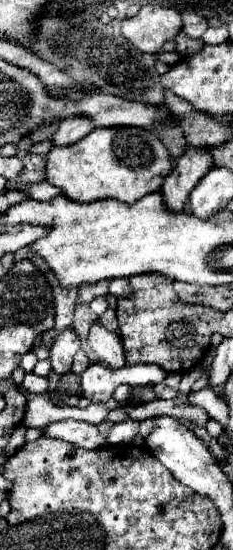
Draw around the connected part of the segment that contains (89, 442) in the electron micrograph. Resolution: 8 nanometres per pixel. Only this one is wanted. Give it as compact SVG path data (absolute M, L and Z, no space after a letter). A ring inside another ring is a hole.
M66 419L44 427L44 435L54 435L82 449L98 449L106 445L106 439L100 435L96 425L86 421L74 421L74 419Z

